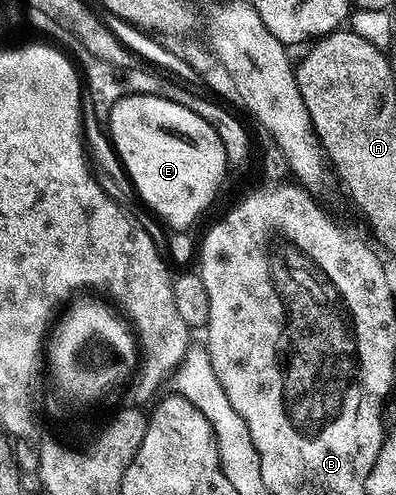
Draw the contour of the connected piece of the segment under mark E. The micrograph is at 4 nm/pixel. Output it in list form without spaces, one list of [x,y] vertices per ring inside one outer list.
[[[130,94],[127,98],[117,100],[112,108],[111,142],[139,193],[139,198],[159,218],[164,218],[175,232],[183,232],[199,218],[202,210],[211,206],[223,177],[229,171],[229,163],[225,156],[225,148],[221,144],[221,136],[213,132],[213,128],[197,112],[189,112],[189,108],[181,108],[181,104],[173,104],[173,100],[158,98],[152,94]]]

